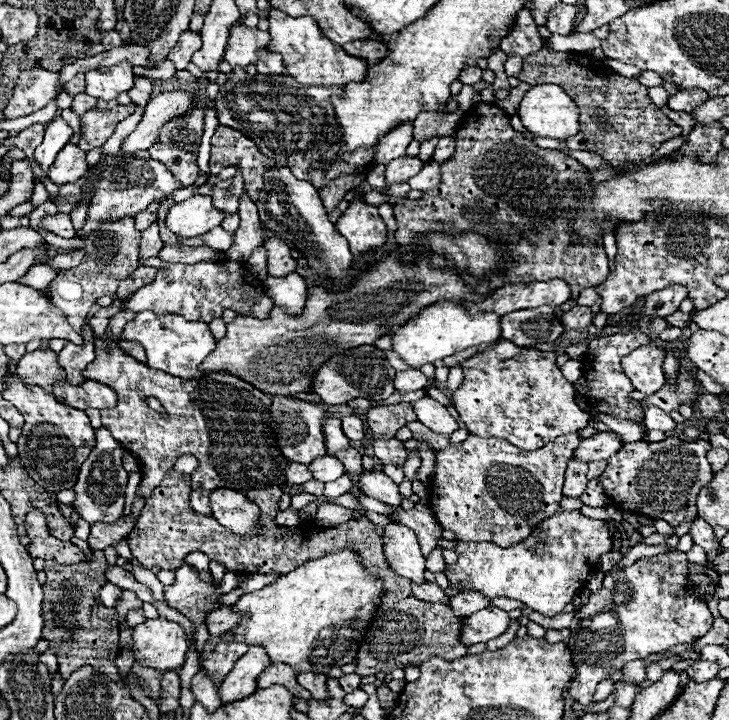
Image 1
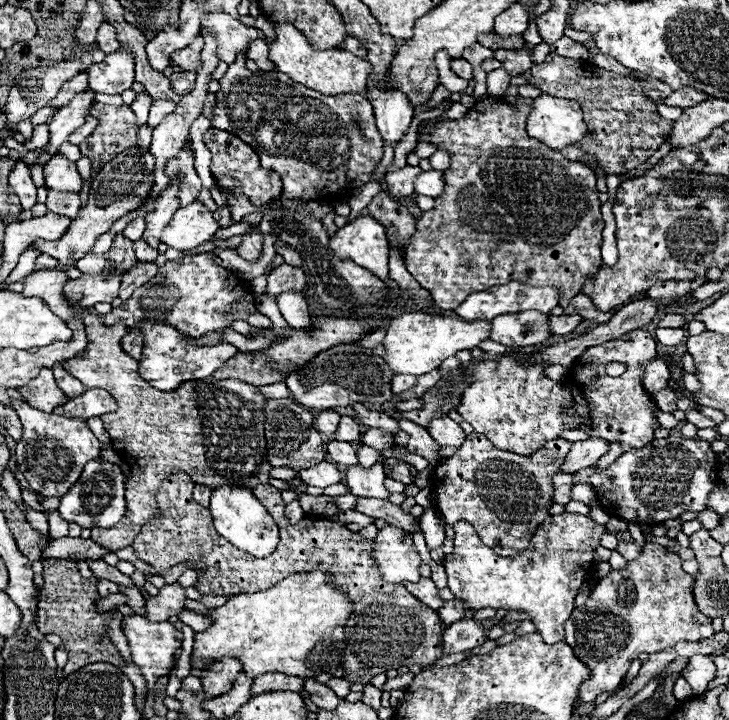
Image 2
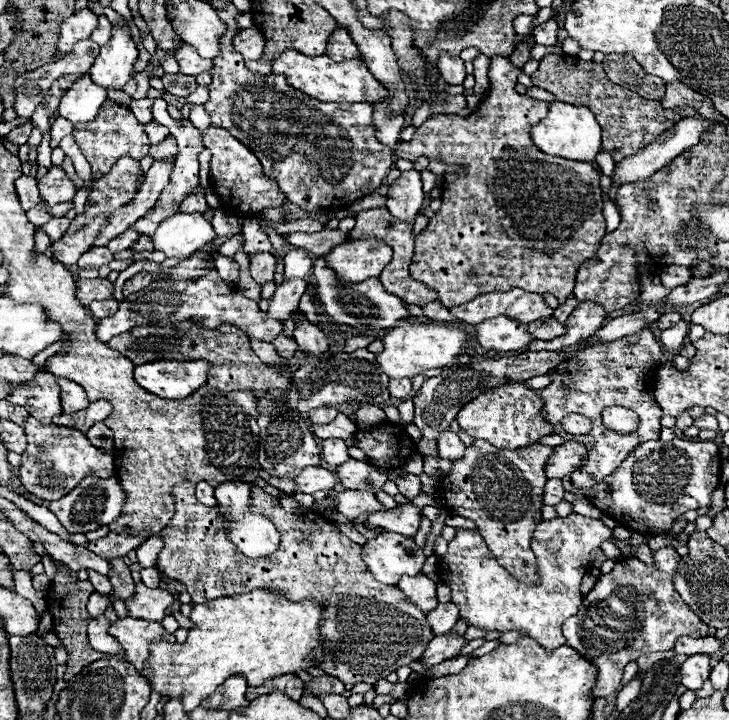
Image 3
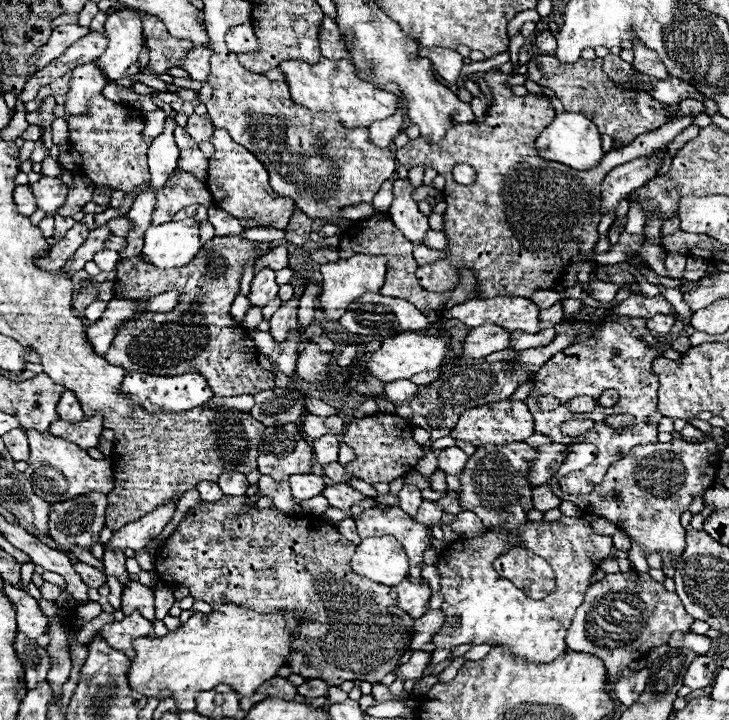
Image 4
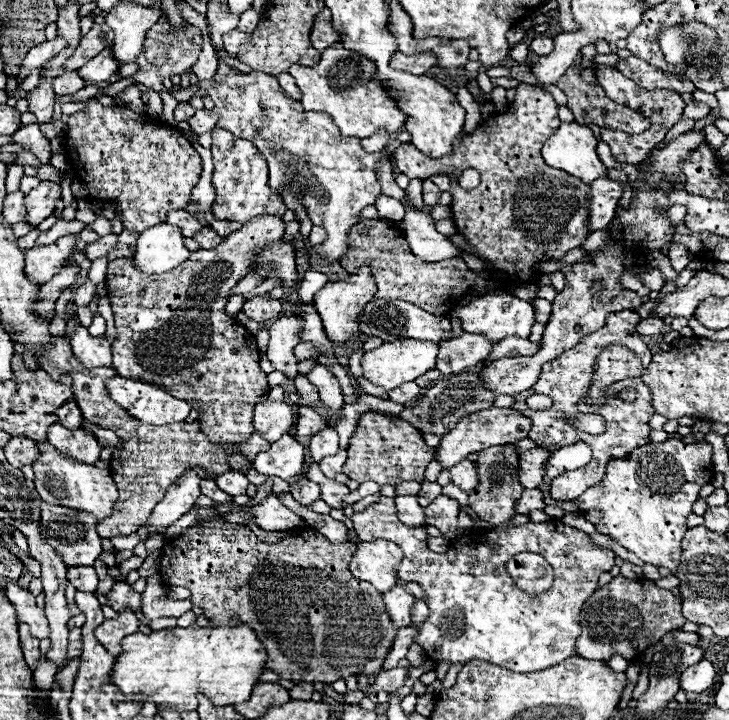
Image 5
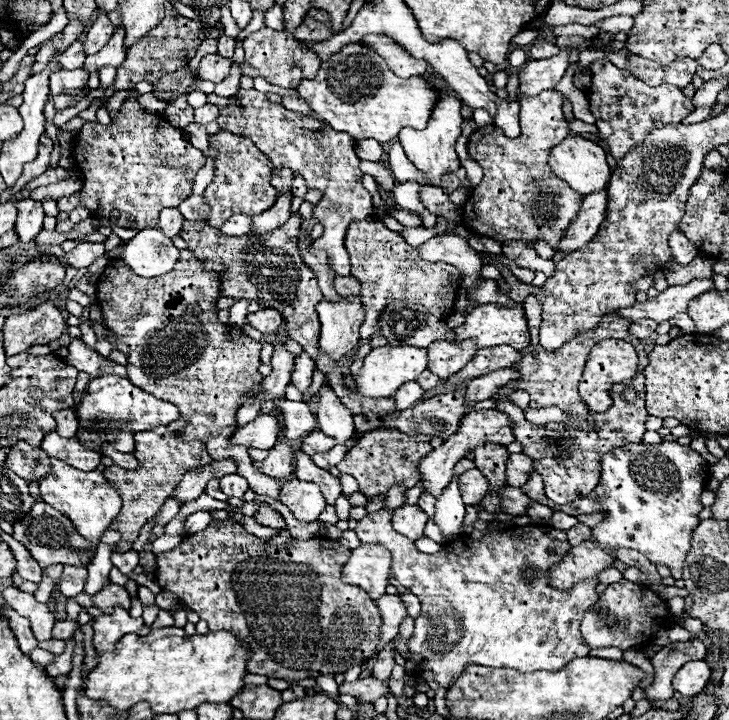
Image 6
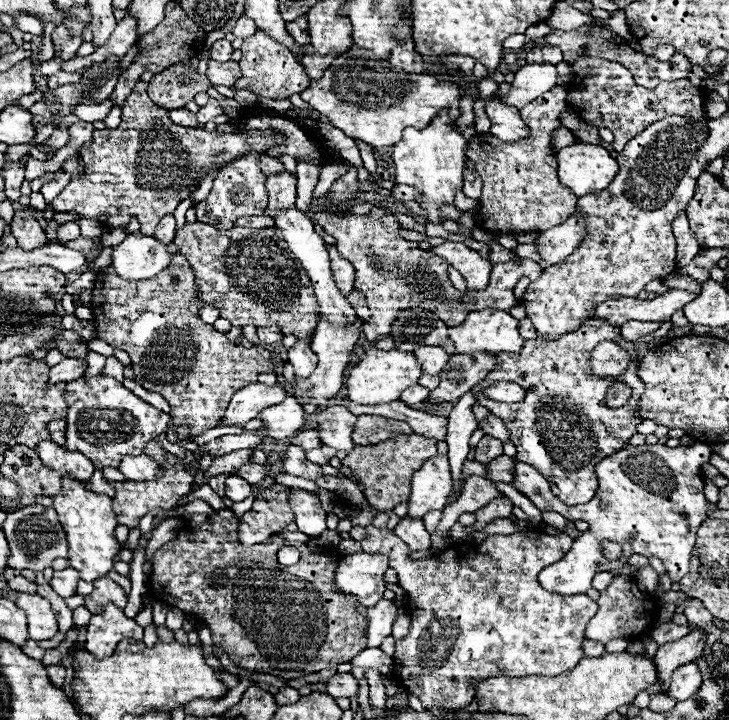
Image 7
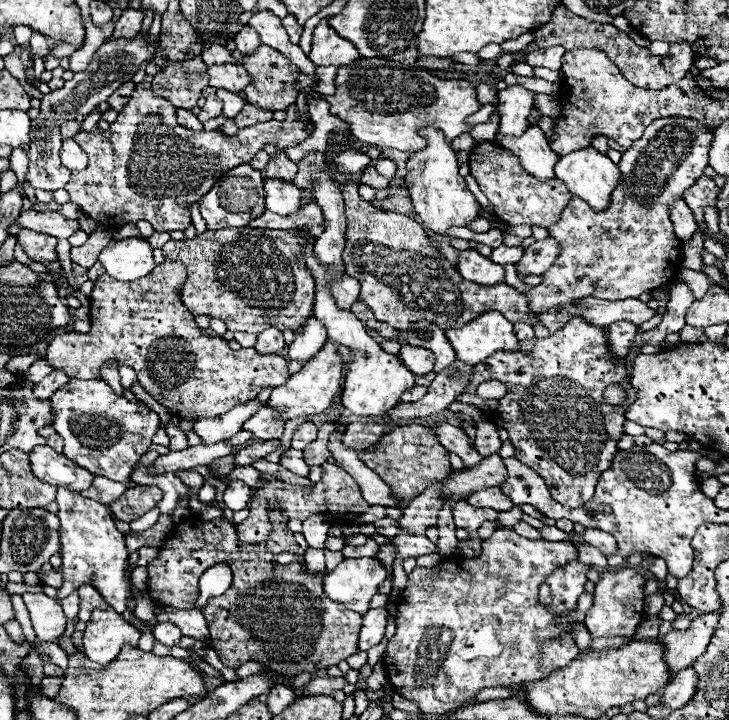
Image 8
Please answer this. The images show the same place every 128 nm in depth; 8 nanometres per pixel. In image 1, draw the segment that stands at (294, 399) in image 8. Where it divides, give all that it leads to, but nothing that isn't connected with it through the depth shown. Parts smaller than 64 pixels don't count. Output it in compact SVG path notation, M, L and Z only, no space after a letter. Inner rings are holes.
M362 198L350 202L348 210L338 220L336 230L348 238L350 250L360 260L386 244L386 224L380 218L378 208L366 204Z

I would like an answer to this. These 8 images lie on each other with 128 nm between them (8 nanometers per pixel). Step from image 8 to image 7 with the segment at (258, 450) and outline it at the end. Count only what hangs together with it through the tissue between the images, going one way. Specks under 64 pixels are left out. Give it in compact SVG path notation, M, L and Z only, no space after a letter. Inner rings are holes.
M236 450L236 452L230 452L226 456L220 456L220 458L214 458L212 466L208 468L206 476L204 476L204 482L208 482L210 476L216 476L216 474L234 474L242 464L248 464L250 458L252 458L252 452L254 450Z

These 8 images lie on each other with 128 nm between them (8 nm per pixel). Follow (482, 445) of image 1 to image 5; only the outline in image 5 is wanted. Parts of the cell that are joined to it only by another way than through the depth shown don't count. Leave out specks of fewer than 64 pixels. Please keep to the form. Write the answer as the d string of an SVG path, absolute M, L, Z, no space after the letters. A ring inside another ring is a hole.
M512 444L504 446L490 446L482 452L478 452L476 460L476 470L478 470L478 488L470 492L468 496L468 506L480 516L480 520L490 522L494 526L506 524L516 512L514 512L514 502L522 494L522 486L518 482L518 450ZM536 554L514 556L508 562L506 570L510 570L516 586L532 596L546 592L554 582L554 570L550 568L550 564L546 564L546 560L542 560L542 556Z

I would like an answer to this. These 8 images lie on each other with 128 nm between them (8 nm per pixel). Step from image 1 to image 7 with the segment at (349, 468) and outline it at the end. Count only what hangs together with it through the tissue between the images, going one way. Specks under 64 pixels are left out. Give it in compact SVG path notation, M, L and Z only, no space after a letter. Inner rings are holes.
M300 430L298 436L290 440L290 444L300 446L302 450L312 450L312 448L318 448L322 442L318 438L318 430Z

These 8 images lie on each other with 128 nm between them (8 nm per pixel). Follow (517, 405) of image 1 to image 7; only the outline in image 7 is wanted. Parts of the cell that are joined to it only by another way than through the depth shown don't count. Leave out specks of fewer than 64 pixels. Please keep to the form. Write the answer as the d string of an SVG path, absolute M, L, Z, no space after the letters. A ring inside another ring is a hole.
M492 414L480 424L480 428L484 430L484 434L490 434L490 436L502 440L502 442L506 442L506 440L510 438L510 432L508 432L506 426L502 424L502 420L498 420L498 418L492 416ZM436 456L424 462L424 468L412 476L412 494L408 514L424 518L430 510L442 510L452 490L452 474L446 456Z

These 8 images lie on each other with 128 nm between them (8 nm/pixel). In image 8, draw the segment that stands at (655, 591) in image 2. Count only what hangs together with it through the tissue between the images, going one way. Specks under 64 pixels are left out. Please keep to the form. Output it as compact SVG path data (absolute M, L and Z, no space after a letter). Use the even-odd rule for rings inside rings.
M632 568L622 570L604 570L600 572L600 580L594 588L594 604L586 612L586 628L592 638L614 638L624 636L630 638L644 616L644 586L646 578Z

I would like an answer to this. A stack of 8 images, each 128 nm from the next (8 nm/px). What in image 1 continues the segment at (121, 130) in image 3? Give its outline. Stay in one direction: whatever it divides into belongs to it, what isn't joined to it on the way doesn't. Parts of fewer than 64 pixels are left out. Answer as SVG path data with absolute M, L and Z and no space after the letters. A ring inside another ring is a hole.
M134 104L114 106L110 110L98 110L98 108L88 110L82 116L82 138L78 142L78 148L88 152L92 148L104 146L104 142L112 136L116 124L134 114L134 110L136 110Z

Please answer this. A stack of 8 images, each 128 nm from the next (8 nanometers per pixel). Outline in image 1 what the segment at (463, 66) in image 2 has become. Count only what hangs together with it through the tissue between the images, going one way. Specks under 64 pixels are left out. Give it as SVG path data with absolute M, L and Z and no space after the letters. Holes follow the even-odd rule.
M470 66L470 68L464 68L458 76L458 80L462 84L474 84L474 82L480 82L482 80L482 68L478 66Z

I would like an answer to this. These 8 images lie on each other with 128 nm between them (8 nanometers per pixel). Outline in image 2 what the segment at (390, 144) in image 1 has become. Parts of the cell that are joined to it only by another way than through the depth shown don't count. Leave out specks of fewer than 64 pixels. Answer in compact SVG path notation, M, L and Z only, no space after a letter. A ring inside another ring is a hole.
M386 88L384 96L366 96L366 98L374 106L376 126L384 142L396 144L406 134L412 122L414 110L410 106L410 100L398 88Z

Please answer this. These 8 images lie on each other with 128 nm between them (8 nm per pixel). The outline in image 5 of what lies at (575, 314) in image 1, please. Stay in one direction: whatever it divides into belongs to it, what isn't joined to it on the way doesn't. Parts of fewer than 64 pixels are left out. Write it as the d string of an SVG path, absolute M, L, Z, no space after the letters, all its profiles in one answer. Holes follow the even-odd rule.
M506 338L500 340L498 344L492 346L492 352L486 360L494 362L494 360L502 360L502 358L516 358L516 356L532 356L534 352L538 352L540 344L534 344L530 340L518 340L518 338Z

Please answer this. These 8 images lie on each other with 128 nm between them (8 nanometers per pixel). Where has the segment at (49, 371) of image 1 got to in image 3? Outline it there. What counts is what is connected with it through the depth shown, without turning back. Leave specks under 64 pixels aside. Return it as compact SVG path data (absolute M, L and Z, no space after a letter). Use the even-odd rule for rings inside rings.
M38 372L32 380L14 386L12 392L6 394L6 400L12 406L24 406L28 414L42 424L50 424L54 416L62 414L60 386L56 376L50 376L50 372Z

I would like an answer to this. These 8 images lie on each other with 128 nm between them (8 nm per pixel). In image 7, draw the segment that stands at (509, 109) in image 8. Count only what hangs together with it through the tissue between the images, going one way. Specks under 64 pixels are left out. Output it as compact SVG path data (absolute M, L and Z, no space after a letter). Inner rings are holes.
M526 64L516 72L512 88L500 100L508 106L522 108L536 100L542 92L556 86L556 68L550 64Z

